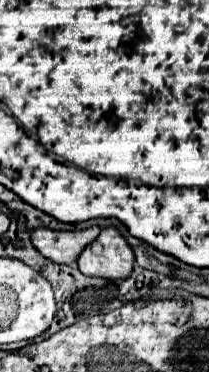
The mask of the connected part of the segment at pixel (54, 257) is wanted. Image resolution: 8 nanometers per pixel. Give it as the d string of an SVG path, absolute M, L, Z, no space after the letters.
M41 227L31 233L31 241L41 251L43 257L61 265L69 265L77 261L81 251L89 243L93 243L99 233L101 227L87 227L83 231L53 231Z

